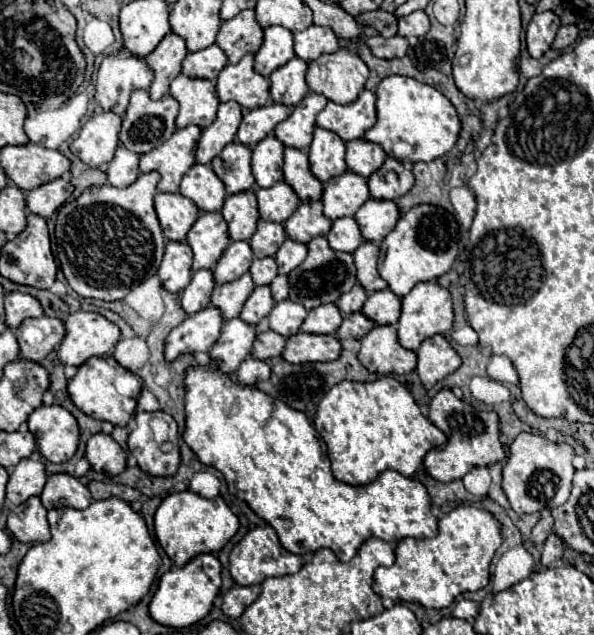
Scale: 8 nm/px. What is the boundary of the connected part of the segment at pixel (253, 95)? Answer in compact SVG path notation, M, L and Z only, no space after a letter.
M244 55L240 63L226 65L216 79L216 95L220 103L236 101L244 111L268 103L268 79L254 71L254 55Z

